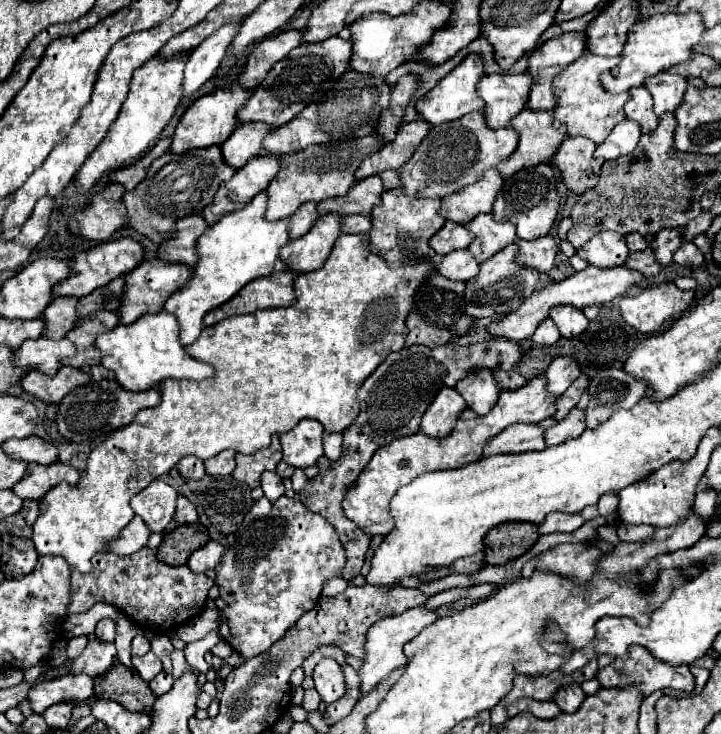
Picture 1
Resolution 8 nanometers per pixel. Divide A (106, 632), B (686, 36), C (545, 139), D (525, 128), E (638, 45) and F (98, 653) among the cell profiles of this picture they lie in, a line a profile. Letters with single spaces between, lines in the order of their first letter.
A
B E
C D
F

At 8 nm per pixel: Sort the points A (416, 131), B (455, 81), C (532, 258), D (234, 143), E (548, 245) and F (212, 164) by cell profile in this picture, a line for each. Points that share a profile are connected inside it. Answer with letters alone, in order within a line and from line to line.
A
B
C E
D
F

